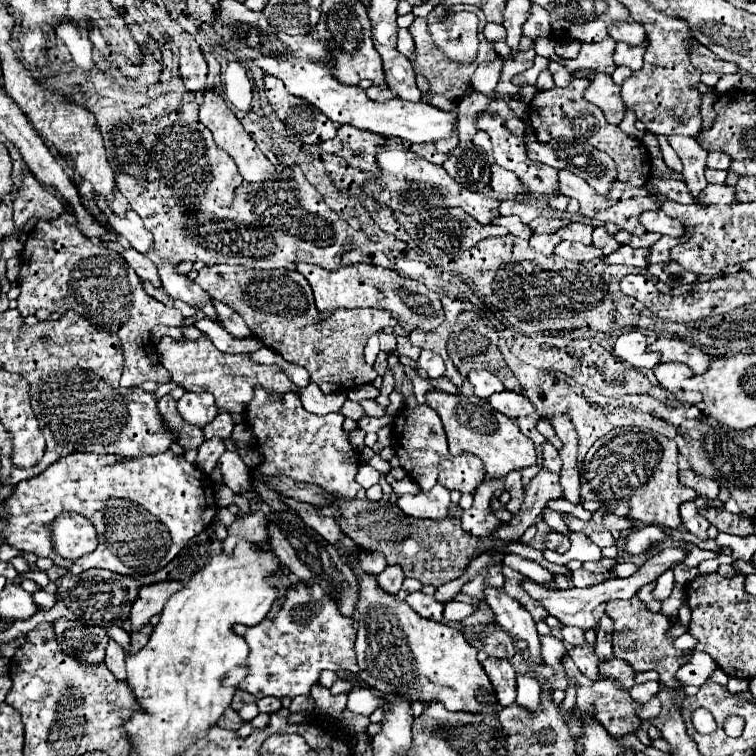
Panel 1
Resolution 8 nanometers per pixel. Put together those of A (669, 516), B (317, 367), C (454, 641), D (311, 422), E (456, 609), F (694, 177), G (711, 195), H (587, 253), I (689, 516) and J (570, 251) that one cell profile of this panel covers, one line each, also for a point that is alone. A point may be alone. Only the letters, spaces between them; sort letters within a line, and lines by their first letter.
A
B
C
D
E
F
G
H J
I

